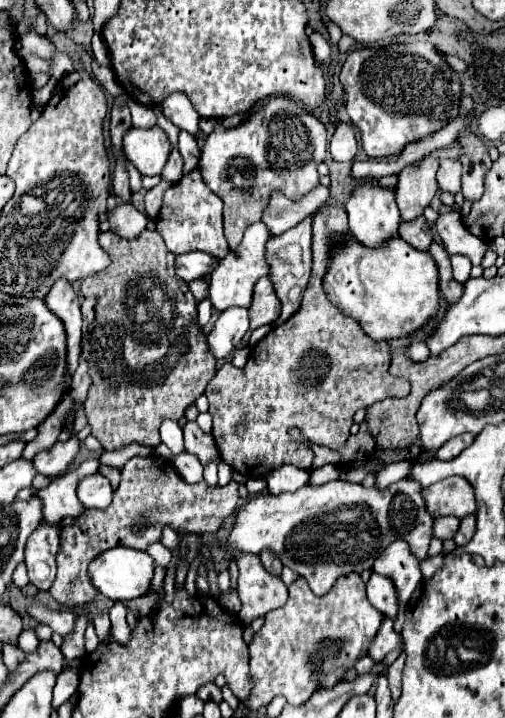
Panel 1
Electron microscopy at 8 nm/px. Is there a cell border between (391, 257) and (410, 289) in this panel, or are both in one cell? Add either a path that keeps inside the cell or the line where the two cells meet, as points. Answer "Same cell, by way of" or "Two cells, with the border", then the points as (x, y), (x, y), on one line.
Same cell, by way of (400, 270)

